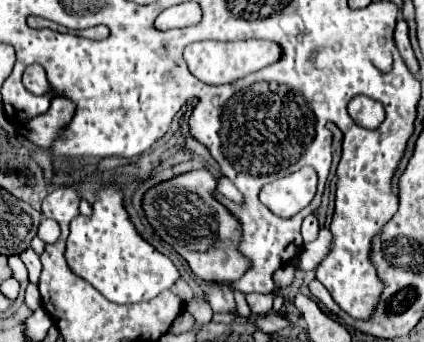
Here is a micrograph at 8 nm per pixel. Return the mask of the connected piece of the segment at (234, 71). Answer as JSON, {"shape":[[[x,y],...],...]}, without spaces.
{"shape":[[[249,39],[249,41],[199,41],[185,47],[185,61],[189,65],[189,71],[209,83],[209,85],[223,85],[233,83],[253,71],[259,71],[281,57],[281,49],[273,41],[265,39]]]}

